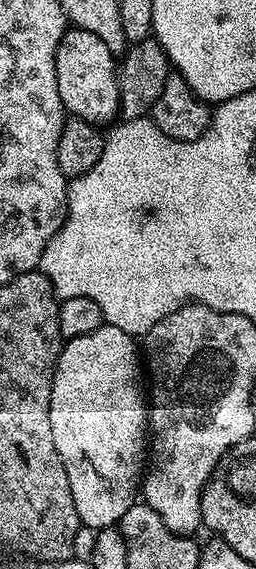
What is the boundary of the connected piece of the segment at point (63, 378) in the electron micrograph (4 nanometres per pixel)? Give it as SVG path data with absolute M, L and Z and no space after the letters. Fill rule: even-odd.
M103 325L100 329L96 329L96 333L88 333L85 337L65 340L54 370L52 397L50 398L52 441L56 441L56 453L60 453L60 461L64 465L64 473L68 477L70 500L76 505L78 522L83 527L101 529L115 526L122 520L124 513L128 513L128 509L140 495L140 484L144 479L144 464L148 459L148 395L144 390L144 363L140 358L140 347L139 344L137 347L134 343L137 343L135 336L124 333L124 329Z

